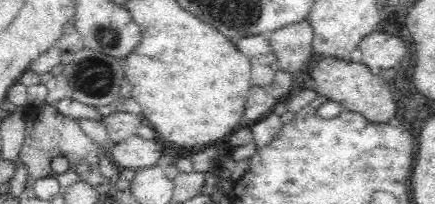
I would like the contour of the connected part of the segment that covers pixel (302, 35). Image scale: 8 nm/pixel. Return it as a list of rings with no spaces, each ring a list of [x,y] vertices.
[[[307,21],[298,25],[284,27],[269,37],[272,51],[276,54],[280,70],[286,73],[294,73],[302,69],[310,59],[313,29]]]

